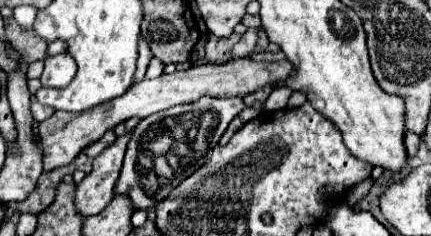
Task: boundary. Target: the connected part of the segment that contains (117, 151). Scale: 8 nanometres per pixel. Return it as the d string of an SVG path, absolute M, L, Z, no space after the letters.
M130 133L118 137L108 151L102 151L94 159L94 169L90 175L84 177L82 183L76 185L76 207L82 215L98 215L108 207L114 199L116 179L120 177L122 159L126 145L130 141Z

